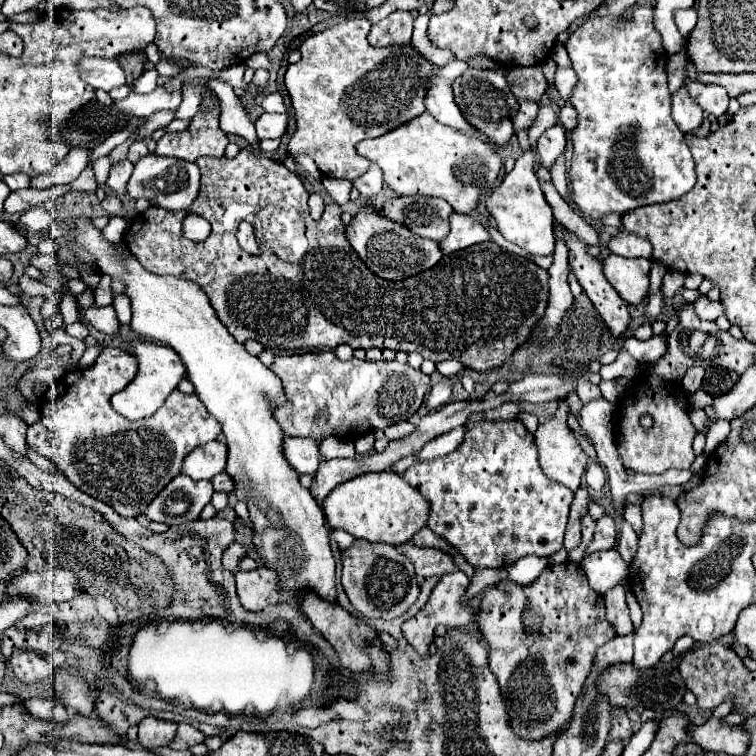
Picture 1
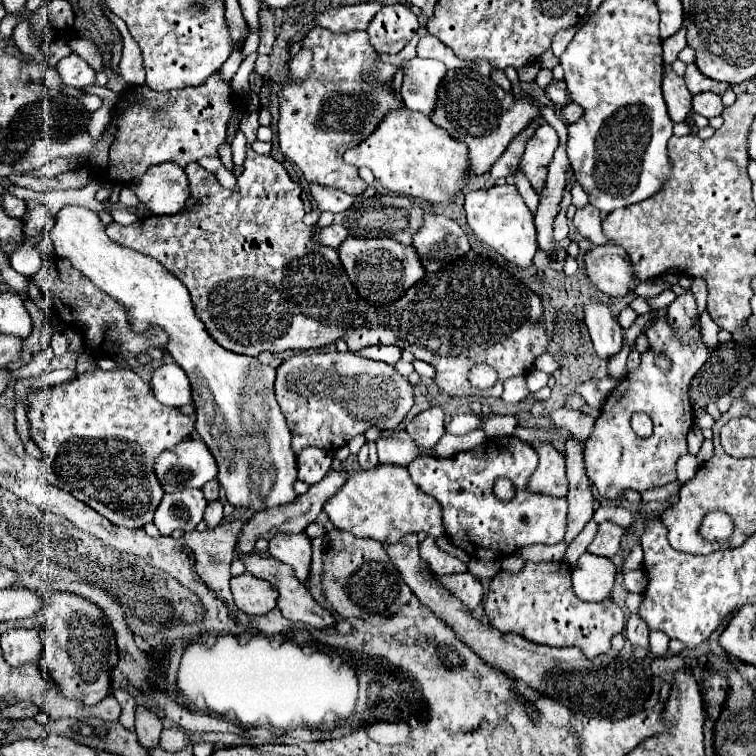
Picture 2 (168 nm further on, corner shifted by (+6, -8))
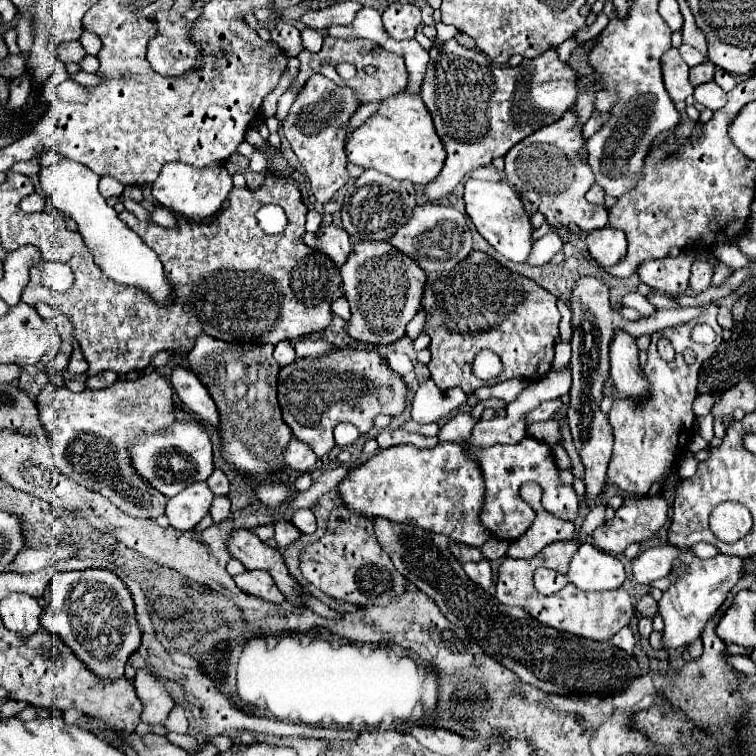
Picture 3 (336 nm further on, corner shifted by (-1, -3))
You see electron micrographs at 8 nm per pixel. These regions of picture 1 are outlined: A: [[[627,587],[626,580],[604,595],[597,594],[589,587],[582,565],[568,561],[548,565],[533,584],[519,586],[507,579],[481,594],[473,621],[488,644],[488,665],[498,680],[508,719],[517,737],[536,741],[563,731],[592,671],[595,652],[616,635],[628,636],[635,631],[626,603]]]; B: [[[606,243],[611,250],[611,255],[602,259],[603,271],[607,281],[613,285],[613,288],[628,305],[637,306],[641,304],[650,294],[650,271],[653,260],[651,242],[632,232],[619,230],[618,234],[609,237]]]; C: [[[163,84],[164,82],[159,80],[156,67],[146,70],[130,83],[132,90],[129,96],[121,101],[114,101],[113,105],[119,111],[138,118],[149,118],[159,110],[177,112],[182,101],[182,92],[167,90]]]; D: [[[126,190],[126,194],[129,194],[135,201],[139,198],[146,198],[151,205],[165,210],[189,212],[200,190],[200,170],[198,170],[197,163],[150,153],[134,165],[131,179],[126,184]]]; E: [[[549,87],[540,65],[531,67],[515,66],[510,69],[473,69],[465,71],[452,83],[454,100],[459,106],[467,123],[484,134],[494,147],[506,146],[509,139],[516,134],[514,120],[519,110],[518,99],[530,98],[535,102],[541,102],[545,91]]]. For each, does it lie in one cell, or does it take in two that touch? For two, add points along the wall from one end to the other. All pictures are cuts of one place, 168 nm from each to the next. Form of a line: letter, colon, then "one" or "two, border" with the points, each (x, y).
A: two, border (603, 595), (605, 619), (616, 634)
B: two, border (611, 253), (617, 253), (624, 257), (644, 257), (651, 261)
C: two, border (159, 80), (150, 91), (137, 92), (131, 90)
D: one
E: two, border (506, 69), (506, 82), (510, 91), (517, 99)

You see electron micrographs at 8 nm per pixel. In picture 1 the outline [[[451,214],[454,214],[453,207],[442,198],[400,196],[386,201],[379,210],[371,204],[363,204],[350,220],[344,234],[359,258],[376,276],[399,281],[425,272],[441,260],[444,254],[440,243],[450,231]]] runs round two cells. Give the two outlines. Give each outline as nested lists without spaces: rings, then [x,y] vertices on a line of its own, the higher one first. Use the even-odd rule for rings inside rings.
[[[400,196],[386,201],[377,210],[386,219],[405,224],[413,234],[441,243],[450,231],[453,207],[433,196]]]
[[[363,204],[350,220],[344,234],[366,266],[376,276],[389,281],[399,281],[425,272],[433,268],[444,255],[440,243],[413,234],[405,224],[386,219],[371,204]]]

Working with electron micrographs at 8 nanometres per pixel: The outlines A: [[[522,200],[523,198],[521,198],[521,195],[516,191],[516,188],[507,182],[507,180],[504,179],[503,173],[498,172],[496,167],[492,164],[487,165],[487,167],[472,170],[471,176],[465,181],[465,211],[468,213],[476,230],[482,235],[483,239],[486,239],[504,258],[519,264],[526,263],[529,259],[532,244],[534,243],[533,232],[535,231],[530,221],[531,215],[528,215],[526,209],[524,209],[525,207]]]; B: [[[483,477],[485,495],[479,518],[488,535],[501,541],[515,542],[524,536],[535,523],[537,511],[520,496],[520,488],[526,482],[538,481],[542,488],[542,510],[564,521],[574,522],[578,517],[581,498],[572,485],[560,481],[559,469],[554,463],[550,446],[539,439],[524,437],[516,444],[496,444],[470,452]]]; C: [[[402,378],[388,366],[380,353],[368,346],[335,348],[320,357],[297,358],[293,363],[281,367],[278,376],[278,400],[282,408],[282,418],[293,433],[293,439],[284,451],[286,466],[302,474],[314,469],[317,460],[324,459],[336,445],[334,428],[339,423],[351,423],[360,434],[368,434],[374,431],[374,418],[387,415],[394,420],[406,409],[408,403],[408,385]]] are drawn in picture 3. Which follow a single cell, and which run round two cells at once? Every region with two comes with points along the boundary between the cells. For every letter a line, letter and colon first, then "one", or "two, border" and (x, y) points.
A: two, border (470, 177), (490, 181), (503, 179)
B: one
C: two, border (293, 437), (305, 443), (318, 458)

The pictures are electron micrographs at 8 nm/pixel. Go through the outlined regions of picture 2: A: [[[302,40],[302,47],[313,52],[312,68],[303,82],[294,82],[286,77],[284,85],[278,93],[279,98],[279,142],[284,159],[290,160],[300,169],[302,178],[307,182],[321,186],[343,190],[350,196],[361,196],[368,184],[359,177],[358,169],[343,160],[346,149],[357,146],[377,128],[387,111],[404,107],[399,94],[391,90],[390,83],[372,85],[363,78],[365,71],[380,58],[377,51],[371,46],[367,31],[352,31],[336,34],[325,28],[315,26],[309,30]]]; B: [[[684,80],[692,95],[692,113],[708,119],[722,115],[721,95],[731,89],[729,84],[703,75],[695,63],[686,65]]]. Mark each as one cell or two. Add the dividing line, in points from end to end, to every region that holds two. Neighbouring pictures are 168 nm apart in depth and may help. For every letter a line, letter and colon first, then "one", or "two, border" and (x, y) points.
A: one
B: two, border (692, 95), (707, 90), (720, 95)

